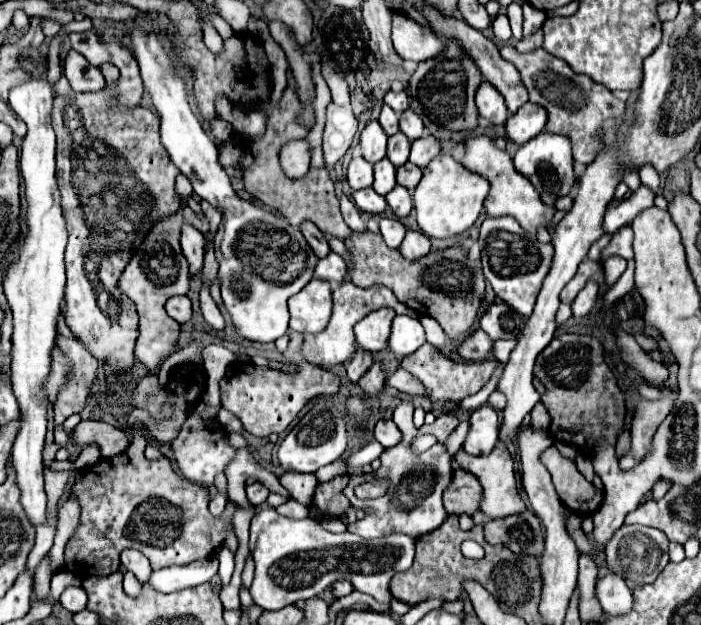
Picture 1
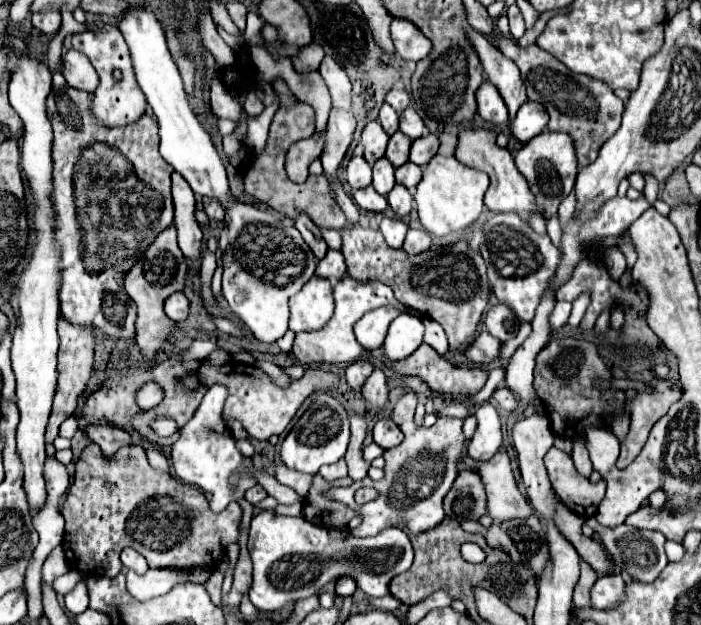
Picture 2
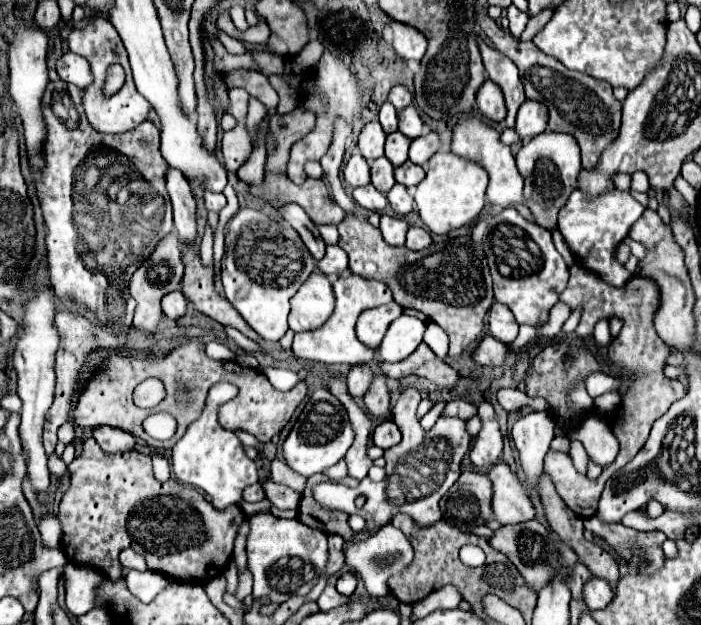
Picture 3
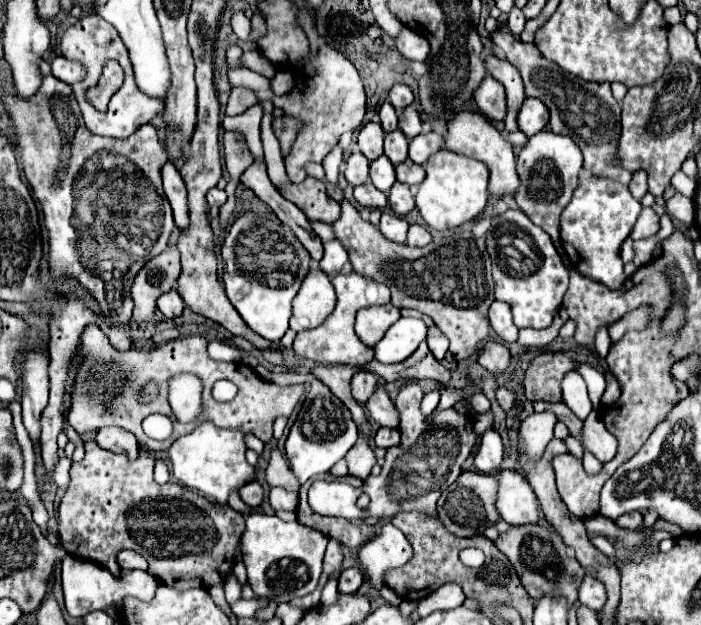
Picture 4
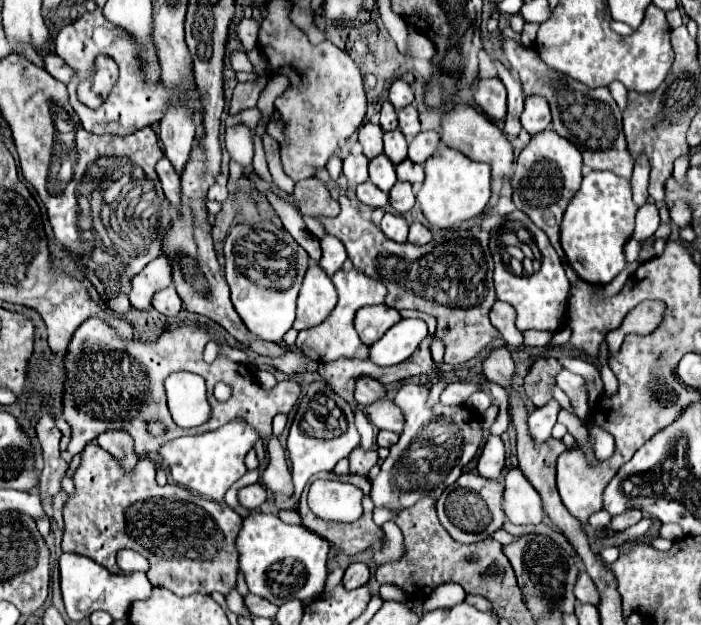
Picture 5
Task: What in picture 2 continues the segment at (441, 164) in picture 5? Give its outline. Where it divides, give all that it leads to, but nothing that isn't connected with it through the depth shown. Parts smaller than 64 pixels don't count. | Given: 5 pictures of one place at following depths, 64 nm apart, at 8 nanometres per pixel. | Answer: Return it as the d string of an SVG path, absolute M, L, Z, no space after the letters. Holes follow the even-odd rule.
M436 154L426 166L422 166L422 180L414 194L418 204L418 216L422 226L434 236L446 236L448 232L470 226L484 208L484 192L488 188L488 176L480 170L464 166L454 156Z

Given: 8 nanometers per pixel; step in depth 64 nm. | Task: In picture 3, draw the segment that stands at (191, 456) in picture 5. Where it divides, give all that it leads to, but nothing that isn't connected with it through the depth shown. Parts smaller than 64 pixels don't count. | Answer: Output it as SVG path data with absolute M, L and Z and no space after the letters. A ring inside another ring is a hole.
M217 383L208 392L208 402L202 416L190 424L186 434L172 448L172 470L182 484L196 486L210 496L210 502L222 510L242 500L242 490L258 482L256 464L244 454L244 446L234 432L224 430L218 424L218 408L233 399L238 389L230 383Z

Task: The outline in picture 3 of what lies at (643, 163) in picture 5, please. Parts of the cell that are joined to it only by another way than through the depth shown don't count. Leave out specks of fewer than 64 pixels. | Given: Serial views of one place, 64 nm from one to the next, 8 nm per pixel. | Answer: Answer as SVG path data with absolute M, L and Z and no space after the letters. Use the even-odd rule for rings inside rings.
M634 172L632 174L632 186L630 190L636 190L636 192L648 192L648 176L644 176L642 172Z

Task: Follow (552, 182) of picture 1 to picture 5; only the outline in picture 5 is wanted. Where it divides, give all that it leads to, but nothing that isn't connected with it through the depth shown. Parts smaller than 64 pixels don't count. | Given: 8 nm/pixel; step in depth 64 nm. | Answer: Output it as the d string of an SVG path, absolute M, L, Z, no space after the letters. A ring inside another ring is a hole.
M552 128L532 136L530 144L520 152L516 160L516 170L512 176L512 190L514 190L514 204L518 210L530 216L530 220L542 228L554 250L558 252L563 263L566 262L564 250L560 248L558 240L558 228L562 214L572 200L572 196L580 190L582 182L582 156L576 146L572 146L568 140L564 140L558 132L552 132Z

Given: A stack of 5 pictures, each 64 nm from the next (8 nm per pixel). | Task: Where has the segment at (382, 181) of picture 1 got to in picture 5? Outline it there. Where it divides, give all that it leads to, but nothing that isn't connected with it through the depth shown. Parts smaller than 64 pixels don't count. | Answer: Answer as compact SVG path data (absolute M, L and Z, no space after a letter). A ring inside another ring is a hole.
M380 154L374 160L370 160L370 182L374 182L380 190L390 192L396 180L398 178L394 172L394 164L388 160L386 154Z

